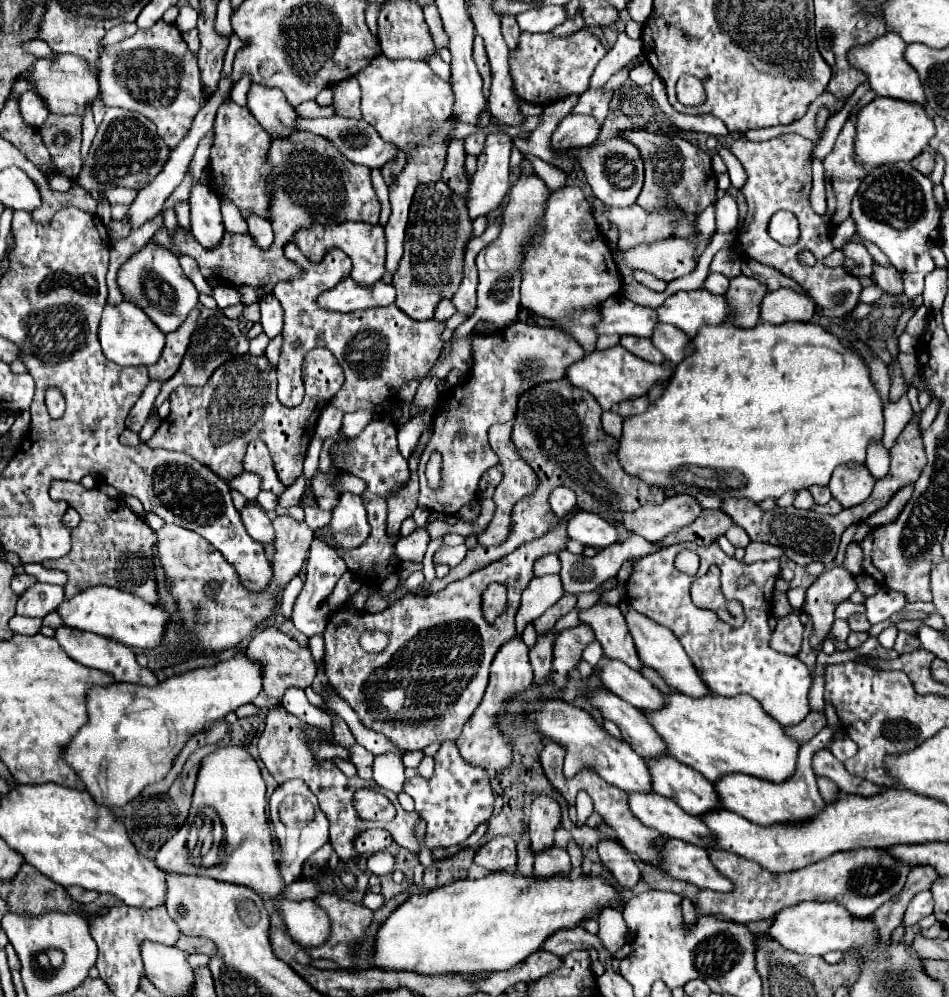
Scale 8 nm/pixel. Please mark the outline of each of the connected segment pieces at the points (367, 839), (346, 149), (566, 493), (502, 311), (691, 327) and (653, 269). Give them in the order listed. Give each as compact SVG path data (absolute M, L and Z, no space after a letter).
M368 829L358 835L356 851L360 851L360 855L374 855L378 851L388 849L392 843L394 843L394 839L392 839L392 835L388 835L388 831Z
M328 117L328 119L302 119L300 121L302 129L312 131L316 135L324 135L330 141L334 141L334 145L338 147L338 151L348 157L350 161L358 163L358 165L366 165L370 169L380 169L382 165L386 165L388 161L392 161L396 157L396 147L392 147L392 143L384 143L384 139L380 139L380 135L376 135L376 129L372 125L368 125L364 119L354 121L354 119L342 119L342 117Z
M556 487L548 501L550 501L552 511L558 517L564 517L568 511L572 511L576 507L576 495L570 489L566 489L566 487Z
M522 175L518 179L518 183L510 189L510 203L504 211L504 223L502 223L502 231L500 237L496 241L492 241L488 247L484 247L480 251L480 255L476 257L476 265L478 265L478 273L480 273L480 283L478 283L478 307L474 311L472 317L468 317L454 333L448 341L444 341L442 347L442 355L448 355L452 341L454 339L462 339L468 337L474 329L474 325L480 319L488 319L492 323L496 323L498 329L502 327L510 327L512 323L516 323L516 313L520 307L520 297L518 297L518 289L520 289L520 261L522 261L522 243L532 239L532 231L536 227L536 219L540 219L544 203L548 199L548 187L546 183L536 177L536 175Z
M706 289L678 291L670 295L658 309L658 319L682 329L694 337L702 325L718 325L728 317L728 303L722 295L712 295Z
M715 203L707 207L698 218L698 237L696 241L666 239L666 241L656 241L656 243L650 243L650 245L634 247L634 249L624 251L624 253L618 255L618 267L620 267L620 271L622 271L624 275L630 275L632 269L642 269L642 271L648 271L648 273L652 273L654 277L658 277L658 279L662 279L662 281L668 281L668 283L686 275L686 273L690 273L690 271L694 269L694 265L697 265L699 256L707 247L715 231Z

